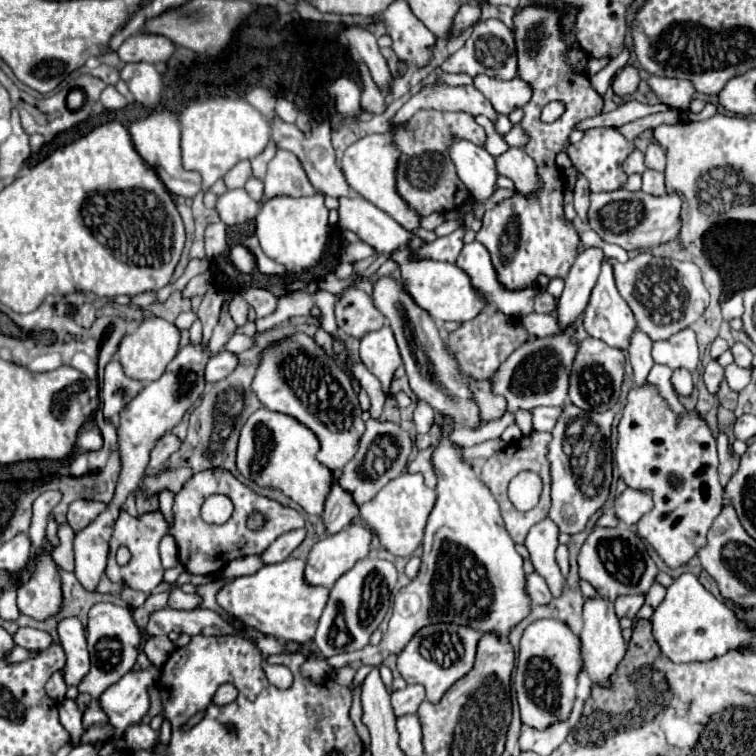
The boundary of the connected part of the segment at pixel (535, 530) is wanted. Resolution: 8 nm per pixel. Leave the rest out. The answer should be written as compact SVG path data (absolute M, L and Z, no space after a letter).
M542 519L540 523L532 525L532 529L528 531L528 537L524 541L528 553L530 553L530 561L536 569L536 573L540 577L544 577L544 581L548 583L552 595L560 595L562 587L564 587L564 577L554 561L554 551L558 547L558 527L556 523L552 523L552 519Z

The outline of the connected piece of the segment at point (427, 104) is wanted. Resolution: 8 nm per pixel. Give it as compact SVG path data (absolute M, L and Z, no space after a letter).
M426 85L416 95L412 95L408 103L394 115L394 123L404 123L404 119L412 117L418 109L466 111L472 115L486 115L492 121L496 117L492 105L484 99L484 95L480 95L480 91L476 91L474 85Z

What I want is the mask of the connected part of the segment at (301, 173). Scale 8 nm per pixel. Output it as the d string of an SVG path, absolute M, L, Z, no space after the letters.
M278 149L276 157L268 163L268 171L264 177L264 197L260 205L278 195L306 197L316 193L318 189L314 189L314 185L310 183L300 159L290 151Z

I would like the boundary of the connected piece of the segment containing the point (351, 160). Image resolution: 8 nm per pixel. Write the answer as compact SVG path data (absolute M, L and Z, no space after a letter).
M388 133L368 135L368 137L352 143L344 151L344 157L340 159L340 169L352 191L356 191L364 199L368 199L370 203L380 207L404 229L414 231L420 227L420 217L414 211L408 211L408 205L404 203L404 199L400 199L400 195L396 195L396 179L394 179L396 155L400 155L400 153L396 151L396 147L392 147L392 135L388 135Z

